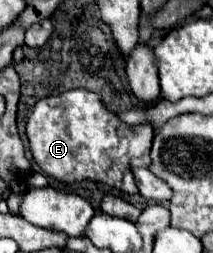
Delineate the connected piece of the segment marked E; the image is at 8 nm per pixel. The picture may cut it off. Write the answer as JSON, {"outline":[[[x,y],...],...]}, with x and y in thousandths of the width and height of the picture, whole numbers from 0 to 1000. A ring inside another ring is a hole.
{"outline":[[[329,352],[263,383],[207,383],[160,415],[122,478],[122,534],[150,621],[216,692],[300,723],[432,708],[582,763],[648,763],[620,660],[704,652],[723,510],[695,486],[582,486],[441,360]]]}

